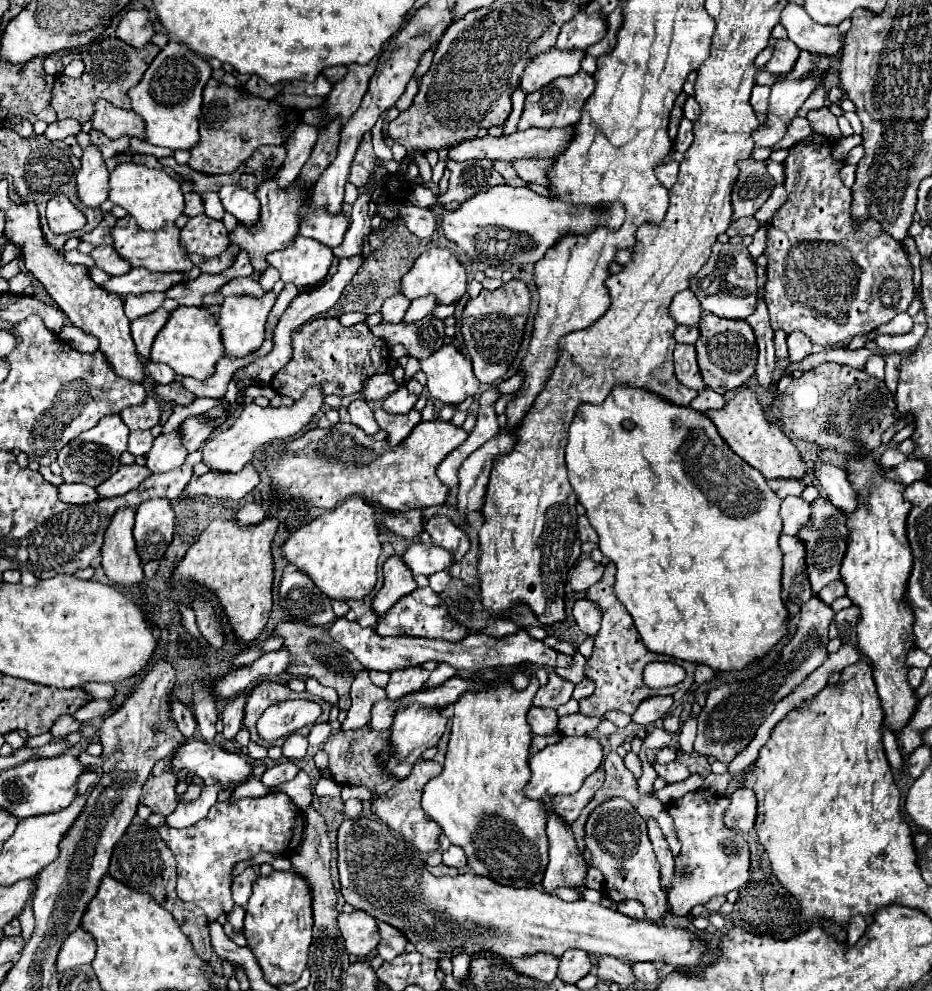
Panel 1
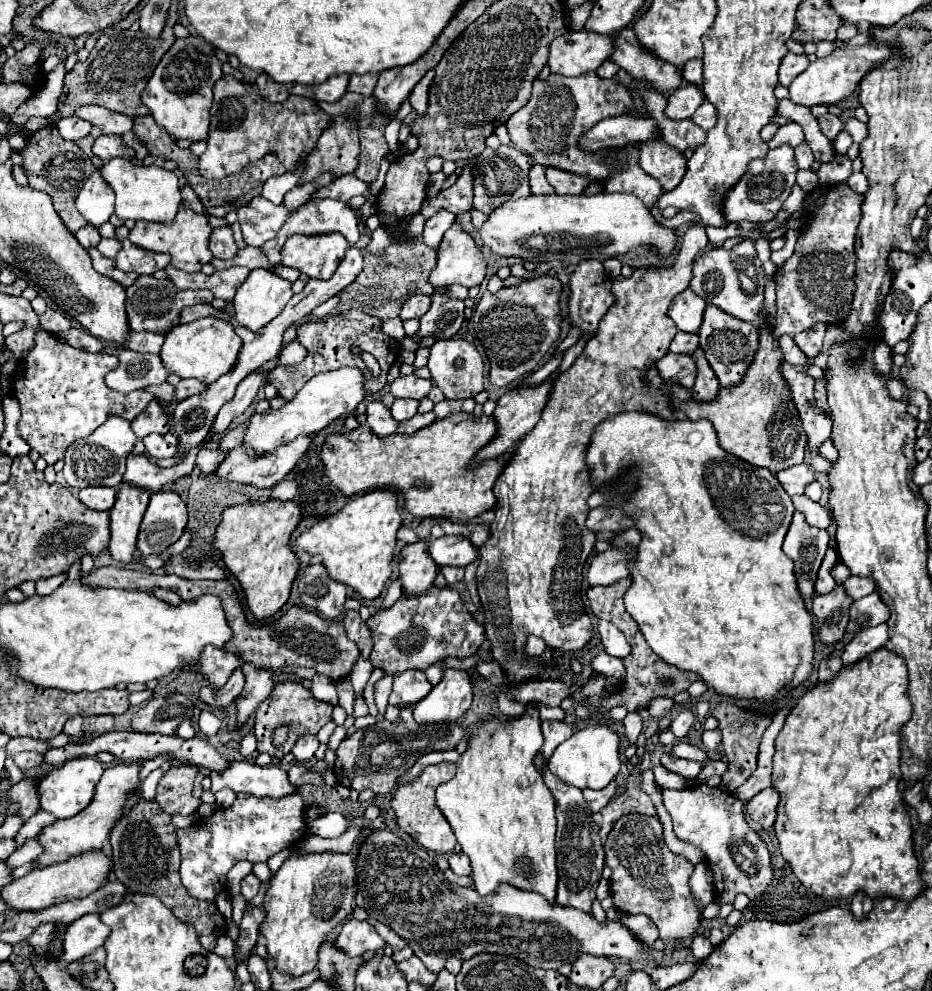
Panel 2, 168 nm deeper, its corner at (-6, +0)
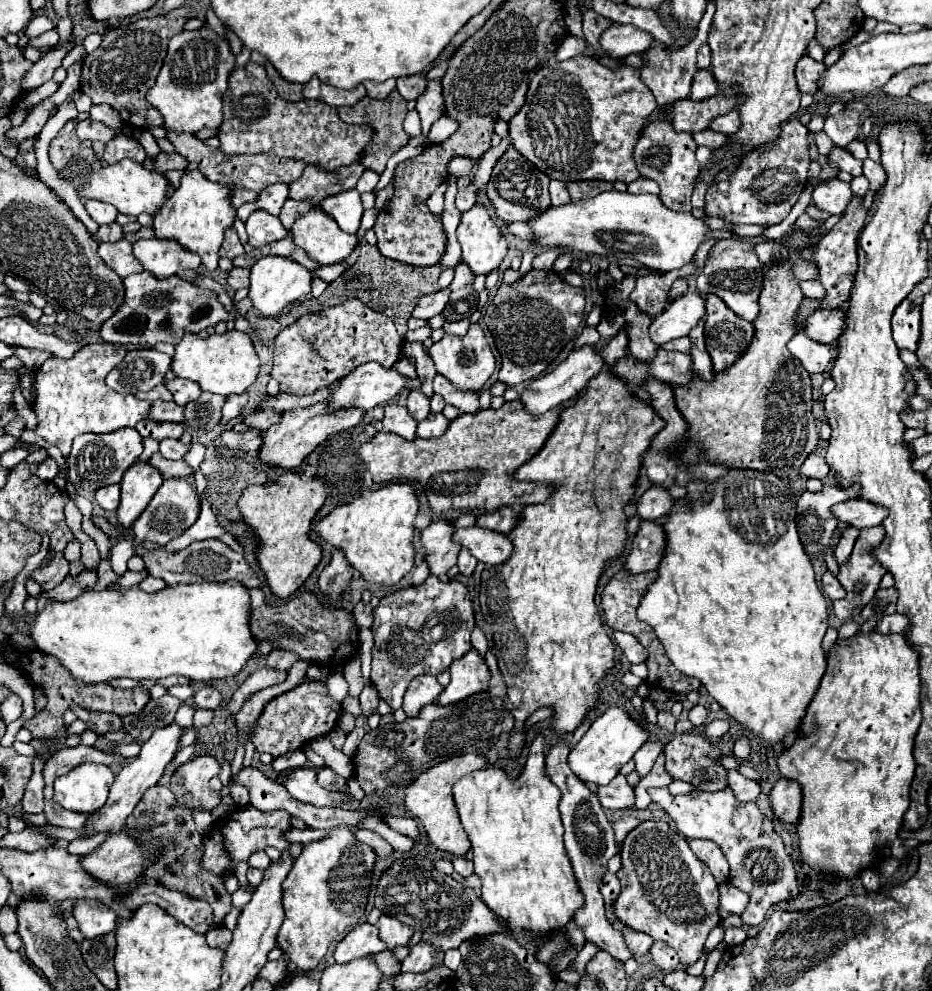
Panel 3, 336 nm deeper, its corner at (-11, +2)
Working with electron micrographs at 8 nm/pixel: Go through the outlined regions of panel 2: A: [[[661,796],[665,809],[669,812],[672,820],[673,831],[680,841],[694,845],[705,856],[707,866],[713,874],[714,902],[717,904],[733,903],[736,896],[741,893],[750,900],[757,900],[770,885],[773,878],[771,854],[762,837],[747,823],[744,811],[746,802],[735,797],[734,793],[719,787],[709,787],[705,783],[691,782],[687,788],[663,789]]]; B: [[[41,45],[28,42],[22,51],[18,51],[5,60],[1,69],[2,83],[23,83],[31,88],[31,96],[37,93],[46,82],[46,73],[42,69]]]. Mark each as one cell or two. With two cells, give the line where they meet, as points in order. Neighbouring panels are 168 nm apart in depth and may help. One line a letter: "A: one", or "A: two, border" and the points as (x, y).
A: one
B: one

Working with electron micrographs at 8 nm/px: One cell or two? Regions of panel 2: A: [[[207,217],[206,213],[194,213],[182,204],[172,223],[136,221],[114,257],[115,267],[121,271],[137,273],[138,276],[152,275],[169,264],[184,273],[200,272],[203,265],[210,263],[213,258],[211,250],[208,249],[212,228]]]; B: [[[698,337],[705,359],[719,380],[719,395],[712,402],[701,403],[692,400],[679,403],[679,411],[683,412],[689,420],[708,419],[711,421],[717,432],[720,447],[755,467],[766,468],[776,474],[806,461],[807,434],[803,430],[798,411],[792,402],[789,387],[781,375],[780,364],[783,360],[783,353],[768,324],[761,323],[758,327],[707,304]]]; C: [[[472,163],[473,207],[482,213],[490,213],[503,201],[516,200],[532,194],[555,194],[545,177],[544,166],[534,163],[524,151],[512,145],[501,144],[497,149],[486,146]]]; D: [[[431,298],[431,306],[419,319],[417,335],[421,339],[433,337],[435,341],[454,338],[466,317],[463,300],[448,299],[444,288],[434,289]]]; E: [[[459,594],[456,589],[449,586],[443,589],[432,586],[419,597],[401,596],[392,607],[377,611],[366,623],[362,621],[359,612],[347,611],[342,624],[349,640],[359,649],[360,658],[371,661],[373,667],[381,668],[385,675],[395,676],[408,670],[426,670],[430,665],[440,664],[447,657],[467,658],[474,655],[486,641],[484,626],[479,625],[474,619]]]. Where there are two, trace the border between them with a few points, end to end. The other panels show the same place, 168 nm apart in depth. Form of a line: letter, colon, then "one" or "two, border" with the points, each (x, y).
A: two, border (128, 237), (135, 245), (141, 246), (146, 250), (167, 254), (170, 263)
B: two, border (759, 327), (758, 347), (750, 365), (746, 369), (746, 373), (732, 388), (720, 388)
C: two, border (532, 161), (527, 174), (529, 189), (532, 193)
D: one
E: two, border (366, 622), (373, 644), (368, 659)

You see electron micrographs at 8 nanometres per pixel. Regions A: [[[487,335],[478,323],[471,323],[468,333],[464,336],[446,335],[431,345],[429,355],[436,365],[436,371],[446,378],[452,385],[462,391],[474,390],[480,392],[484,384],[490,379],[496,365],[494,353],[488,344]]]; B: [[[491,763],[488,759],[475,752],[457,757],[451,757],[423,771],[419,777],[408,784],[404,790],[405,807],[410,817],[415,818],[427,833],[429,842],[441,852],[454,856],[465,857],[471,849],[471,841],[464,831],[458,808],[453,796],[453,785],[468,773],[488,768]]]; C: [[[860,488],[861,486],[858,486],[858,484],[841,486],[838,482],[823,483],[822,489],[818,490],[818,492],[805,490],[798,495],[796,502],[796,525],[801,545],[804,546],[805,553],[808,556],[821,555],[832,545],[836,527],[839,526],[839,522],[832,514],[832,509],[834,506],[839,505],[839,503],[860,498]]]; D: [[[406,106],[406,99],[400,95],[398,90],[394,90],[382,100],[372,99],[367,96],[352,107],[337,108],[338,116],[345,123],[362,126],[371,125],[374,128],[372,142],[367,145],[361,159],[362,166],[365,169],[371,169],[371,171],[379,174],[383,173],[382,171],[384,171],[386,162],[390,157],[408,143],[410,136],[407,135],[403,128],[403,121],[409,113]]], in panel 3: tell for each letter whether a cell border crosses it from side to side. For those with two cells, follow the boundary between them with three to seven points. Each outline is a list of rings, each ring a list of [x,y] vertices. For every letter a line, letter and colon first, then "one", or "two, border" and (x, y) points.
A: one
B: one
C: one
D: one

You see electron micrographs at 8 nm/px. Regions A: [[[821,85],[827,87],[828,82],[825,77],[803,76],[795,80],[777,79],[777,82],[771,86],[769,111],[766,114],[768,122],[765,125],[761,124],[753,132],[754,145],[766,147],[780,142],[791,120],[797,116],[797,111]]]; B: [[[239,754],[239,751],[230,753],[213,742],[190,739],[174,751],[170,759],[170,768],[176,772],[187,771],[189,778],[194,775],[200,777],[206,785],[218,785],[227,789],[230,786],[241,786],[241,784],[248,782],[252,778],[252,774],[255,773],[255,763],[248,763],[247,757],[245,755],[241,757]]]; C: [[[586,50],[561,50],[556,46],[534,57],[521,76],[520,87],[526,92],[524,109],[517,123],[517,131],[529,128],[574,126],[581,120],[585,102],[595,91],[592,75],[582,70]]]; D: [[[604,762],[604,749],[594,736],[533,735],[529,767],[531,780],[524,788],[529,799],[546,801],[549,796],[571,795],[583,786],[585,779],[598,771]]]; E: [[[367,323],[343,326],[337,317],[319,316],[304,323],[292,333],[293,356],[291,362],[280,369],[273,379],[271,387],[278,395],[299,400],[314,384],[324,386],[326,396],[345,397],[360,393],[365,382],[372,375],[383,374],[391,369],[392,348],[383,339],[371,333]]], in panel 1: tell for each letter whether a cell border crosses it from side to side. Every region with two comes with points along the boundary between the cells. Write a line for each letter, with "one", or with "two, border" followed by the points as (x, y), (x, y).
A: one
B: one
C: two, border (581, 70), (571, 76), (558, 76), (527, 94)
D: two, border (561, 735), (555, 742), (546, 744), (540, 750), (530, 755)
E: one

